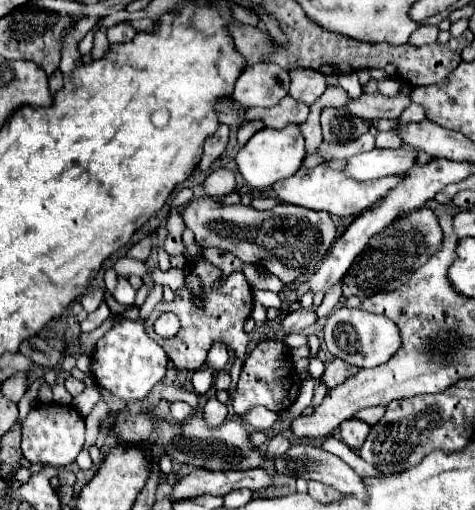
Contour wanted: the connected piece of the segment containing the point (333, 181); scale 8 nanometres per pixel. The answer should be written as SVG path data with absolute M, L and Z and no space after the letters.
M324 165L306 169L300 167L292 177L276 181L276 185L272 185L272 191L276 193L276 197L284 203L290 205L300 205L300 207L308 207L314 211L326 211L330 215L338 215L338 217L356 217L360 213L364 213L368 207L376 205L380 201L380 197L384 197L398 181L402 175L396 177L384 177L384 179L374 179L374 181L356 181L348 175L344 175L342 171L336 169L328 169Z

